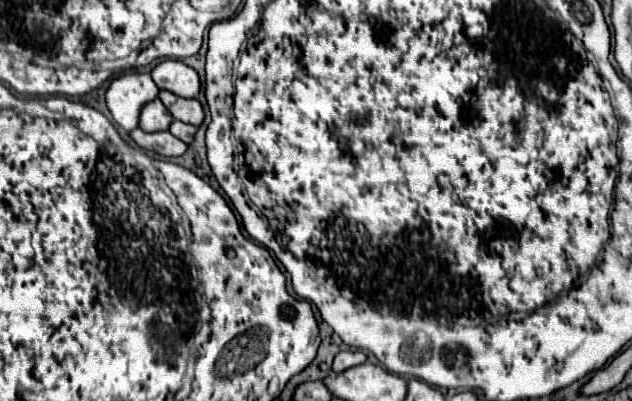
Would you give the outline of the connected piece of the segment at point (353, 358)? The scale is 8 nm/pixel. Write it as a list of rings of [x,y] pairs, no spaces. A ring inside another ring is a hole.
[[[343,351],[343,353],[337,353],[335,361],[333,361],[333,373],[341,373],[341,371],[345,371],[349,367],[355,367],[355,365],[361,365],[365,361],[367,361],[367,357],[361,351]]]

